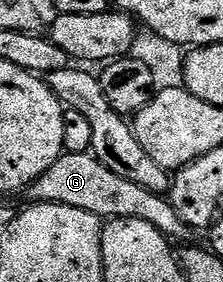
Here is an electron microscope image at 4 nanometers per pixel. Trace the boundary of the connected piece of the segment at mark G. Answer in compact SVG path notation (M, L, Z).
M62 153L33 183L26 188L27 202L57 203L58 205L74 205L74 209L86 209L86 213L96 215L101 221L110 219L137 219L154 225L169 240L181 239L181 244L193 242L194 232L186 221L174 213L174 205L170 205L167 197L158 193L150 193L150 189L142 189L142 185L134 185L123 177L117 177L111 169L106 169L102 161L89 153Z

